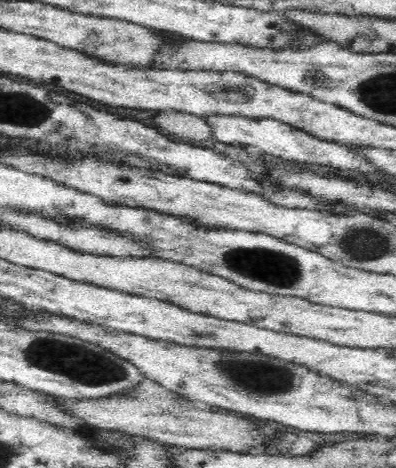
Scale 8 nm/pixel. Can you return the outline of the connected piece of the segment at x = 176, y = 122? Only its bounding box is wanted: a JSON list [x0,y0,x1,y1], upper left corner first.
[155,112,213,141]

